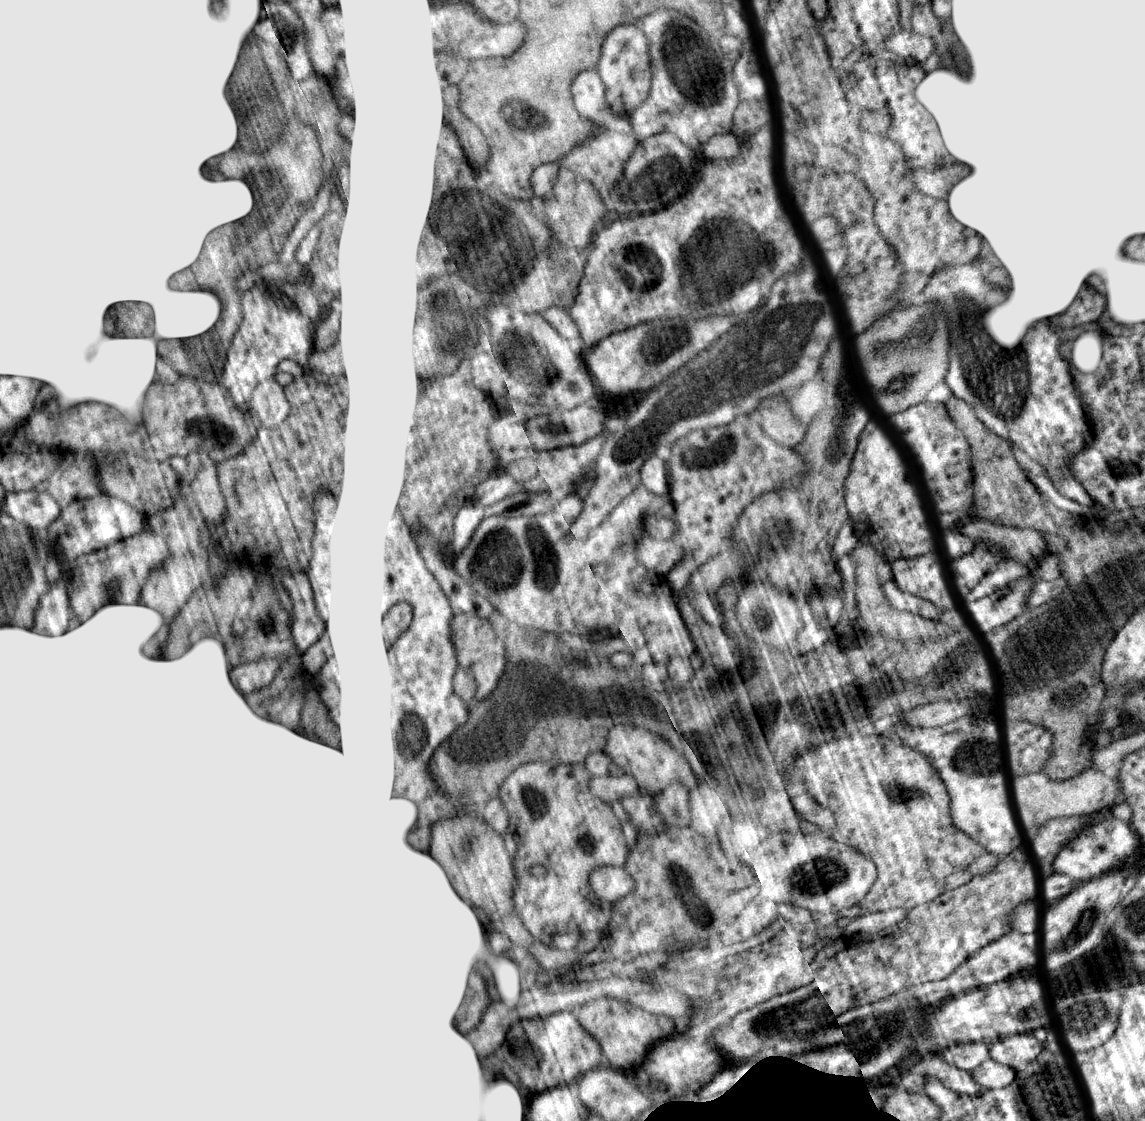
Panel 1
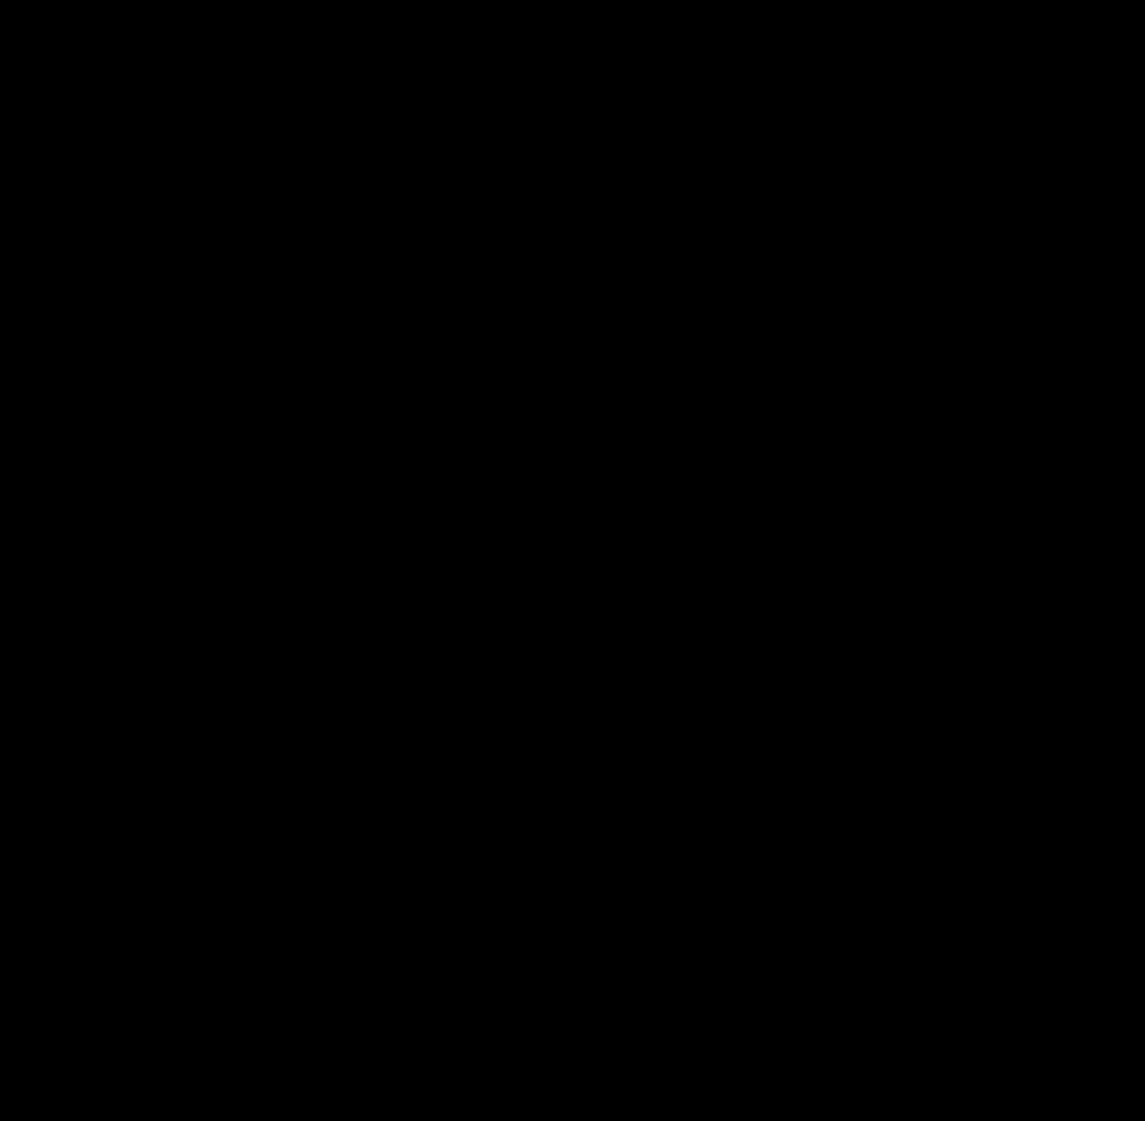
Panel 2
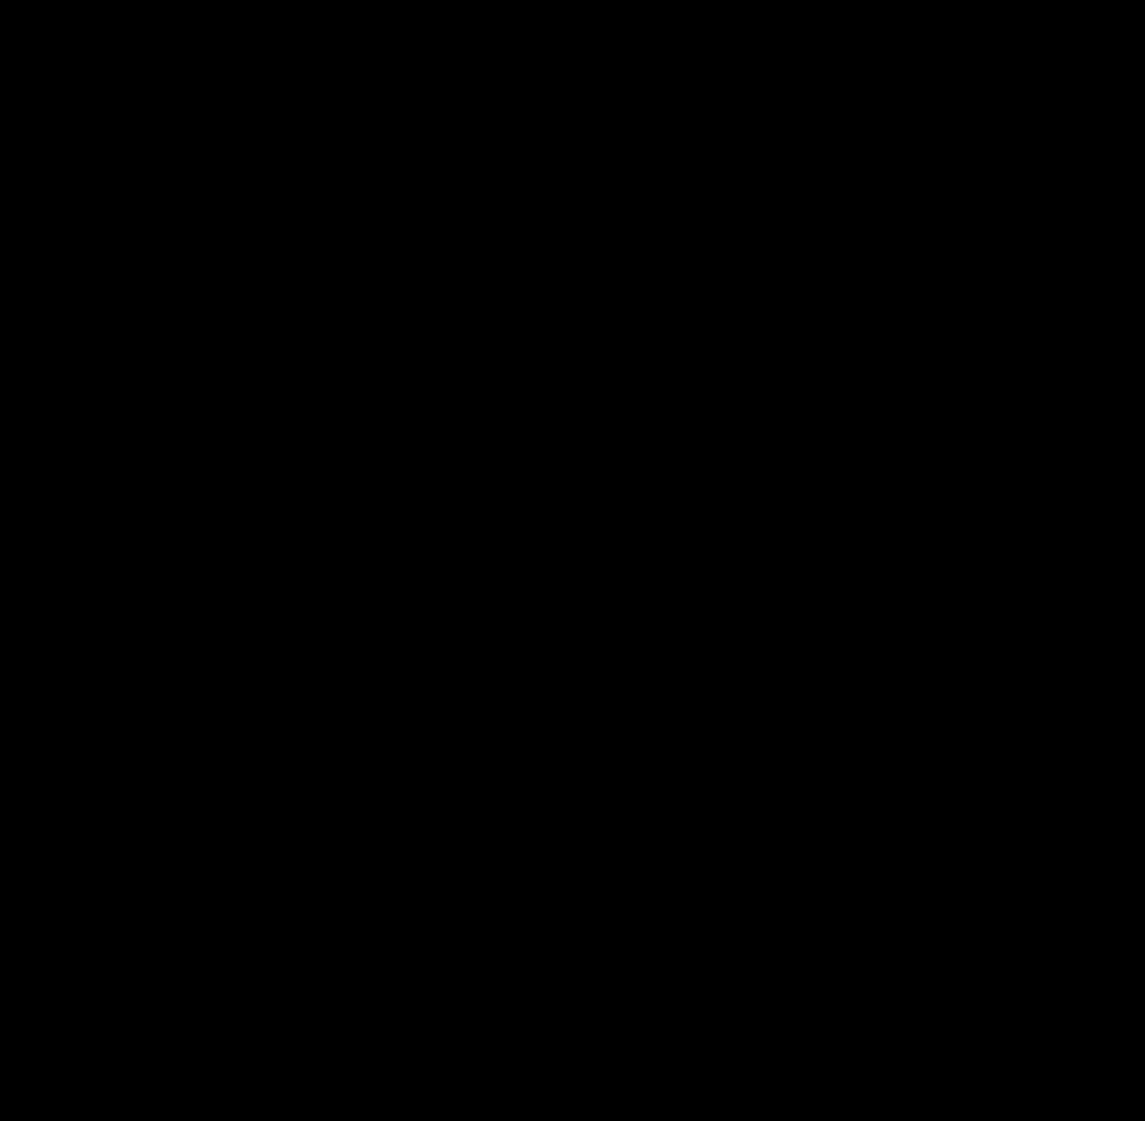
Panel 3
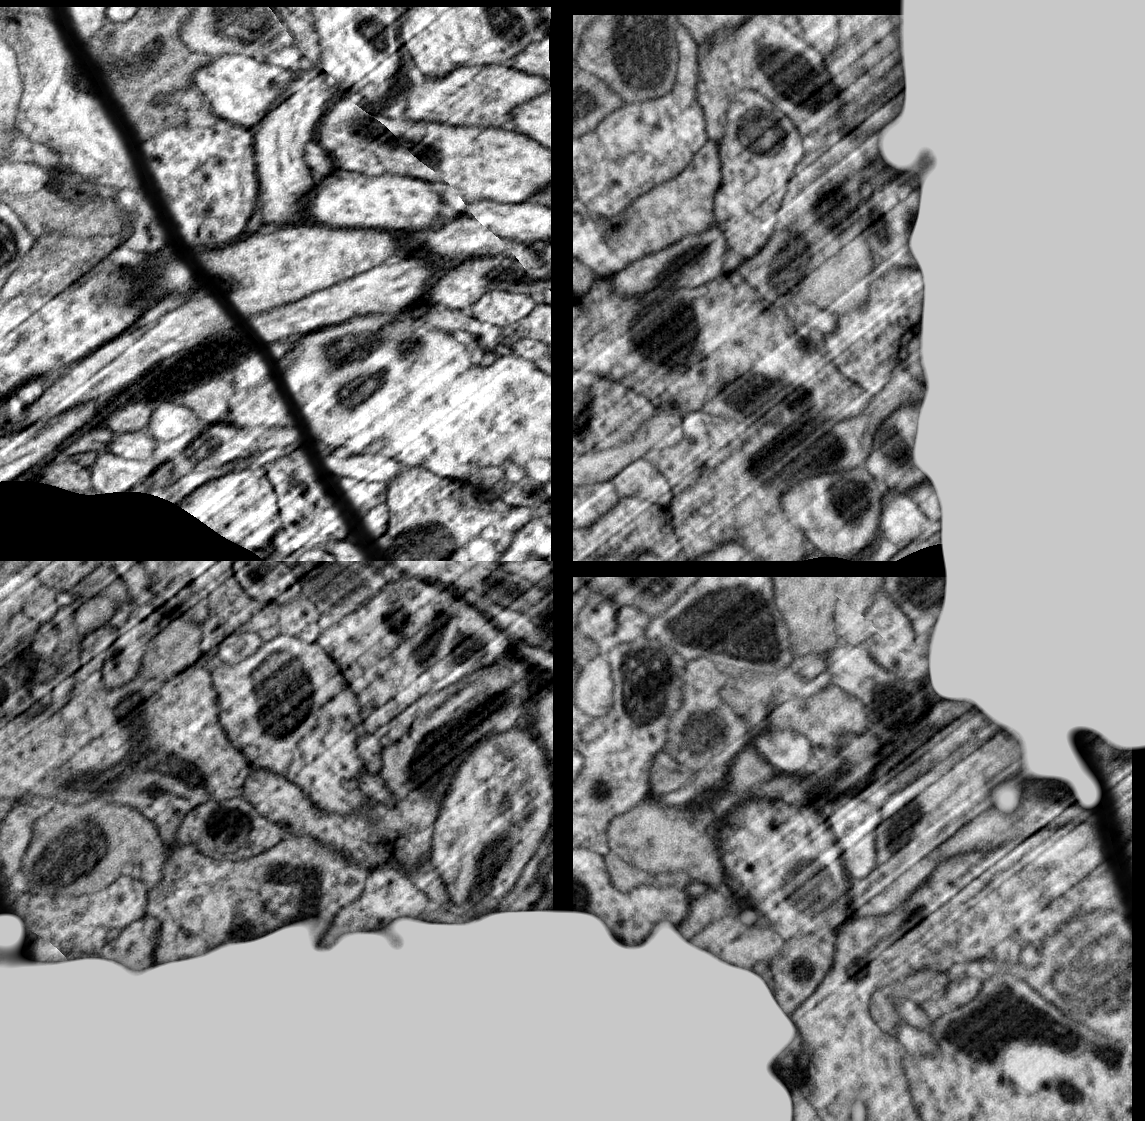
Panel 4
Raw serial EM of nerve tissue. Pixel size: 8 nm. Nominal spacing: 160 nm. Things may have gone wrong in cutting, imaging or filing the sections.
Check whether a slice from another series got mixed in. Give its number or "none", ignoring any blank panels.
none

